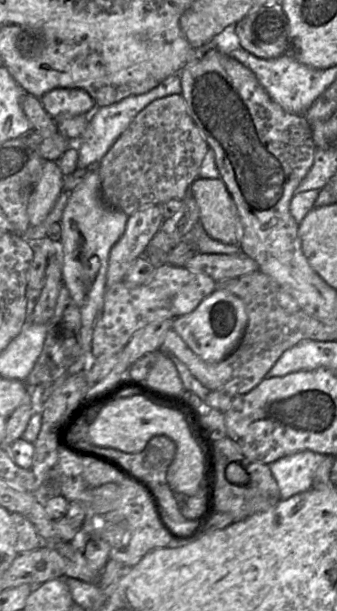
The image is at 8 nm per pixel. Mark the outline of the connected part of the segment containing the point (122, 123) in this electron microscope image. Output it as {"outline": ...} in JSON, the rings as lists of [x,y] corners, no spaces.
{"outline":[[[173,74],[144,94],[129,96],[109,106],[97,107],[90,117],[84,133],[74,143],[78,153],[77,168],[89,169],[96,166],[140,111],[158,99],[169,95],[181,95],[181,92],[179,74]]]}

